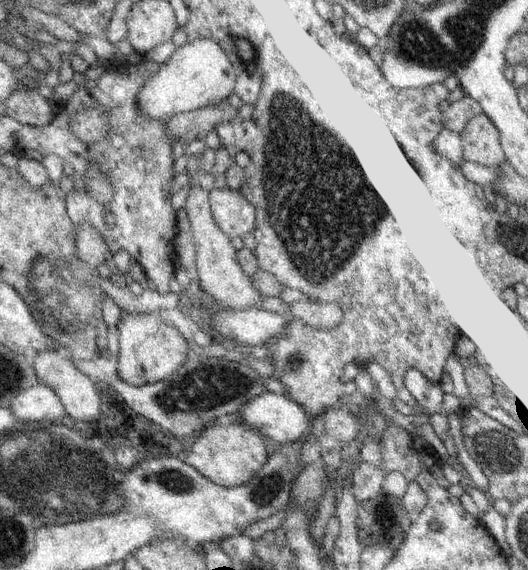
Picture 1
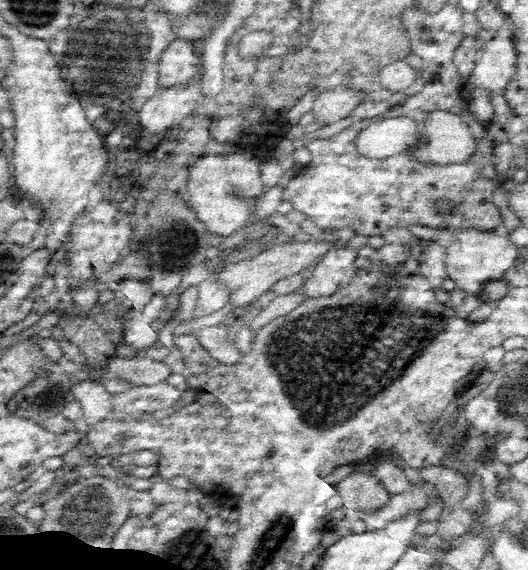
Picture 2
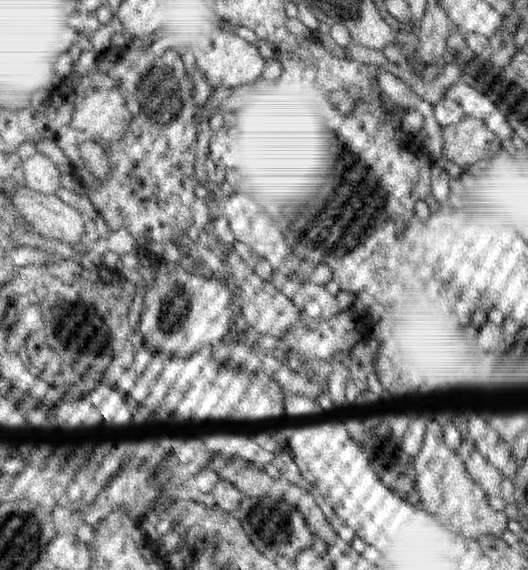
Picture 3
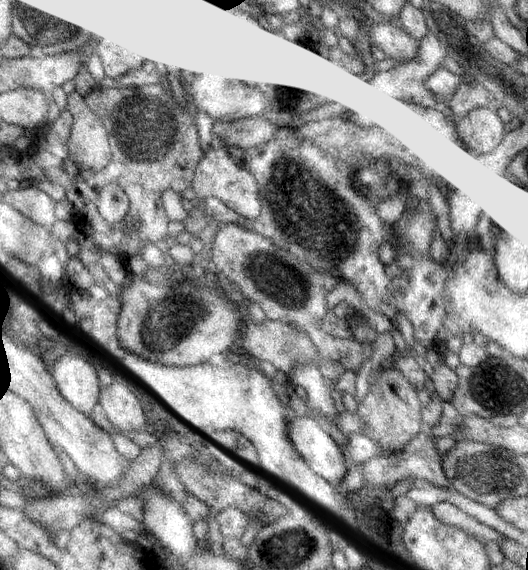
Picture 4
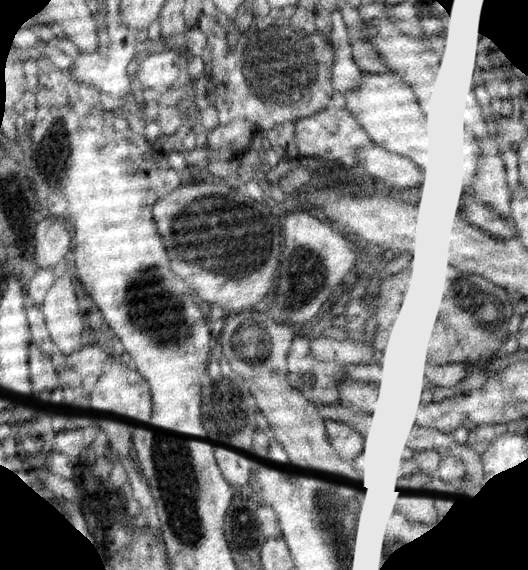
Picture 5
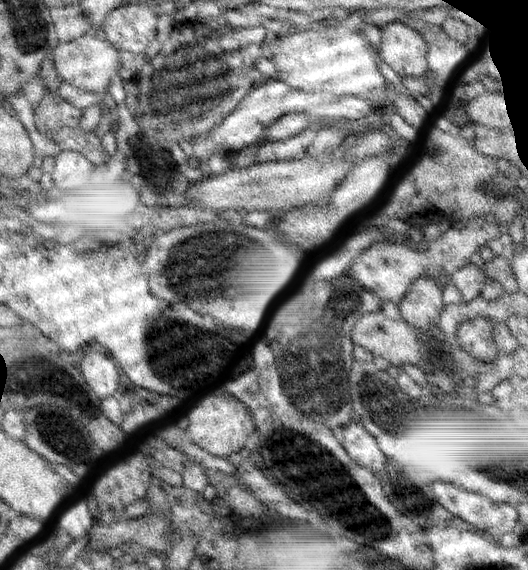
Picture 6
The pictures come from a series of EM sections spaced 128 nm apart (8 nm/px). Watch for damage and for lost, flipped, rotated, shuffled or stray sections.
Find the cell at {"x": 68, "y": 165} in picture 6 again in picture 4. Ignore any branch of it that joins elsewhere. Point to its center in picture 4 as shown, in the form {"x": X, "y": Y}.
{"x": 30, "y": 200}

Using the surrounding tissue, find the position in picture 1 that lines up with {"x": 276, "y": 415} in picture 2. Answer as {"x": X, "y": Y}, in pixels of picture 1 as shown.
{"x": 384, "y": 253}

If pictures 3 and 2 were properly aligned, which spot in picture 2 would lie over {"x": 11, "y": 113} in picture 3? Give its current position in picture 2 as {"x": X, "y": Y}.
{"x": 453, "y": 53}

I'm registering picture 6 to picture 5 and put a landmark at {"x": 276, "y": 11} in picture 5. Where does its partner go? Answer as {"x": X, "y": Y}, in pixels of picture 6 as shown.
{"x": 146, "y": 52}

